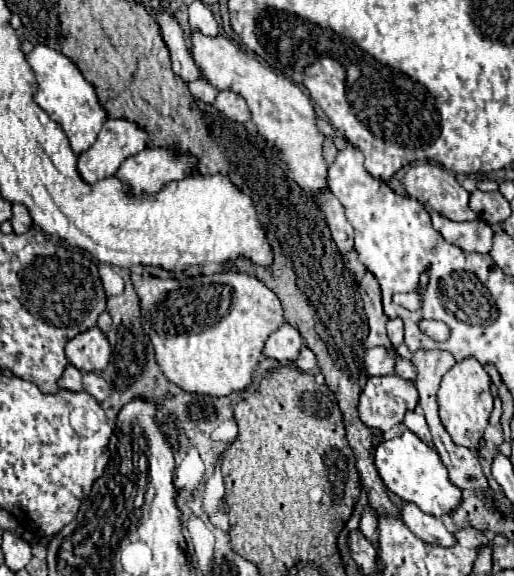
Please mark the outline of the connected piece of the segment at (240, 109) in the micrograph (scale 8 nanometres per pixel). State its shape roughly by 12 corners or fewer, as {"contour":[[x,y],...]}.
{"contour":[[219,92],[213,106],[245,124],[251,112],[239,94]]}

